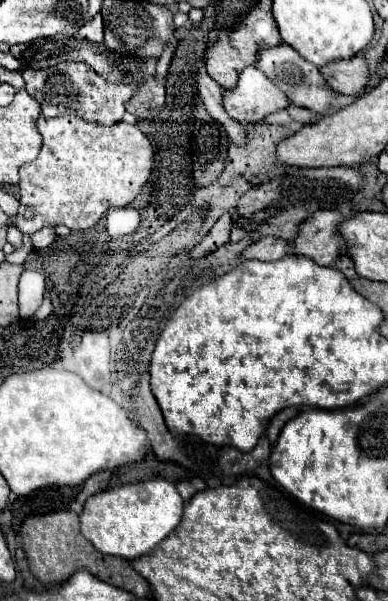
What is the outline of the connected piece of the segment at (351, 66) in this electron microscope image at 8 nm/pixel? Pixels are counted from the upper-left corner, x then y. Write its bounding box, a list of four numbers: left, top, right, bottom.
[320,55,368,95]

